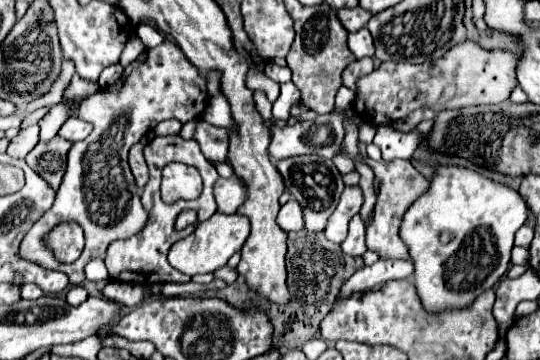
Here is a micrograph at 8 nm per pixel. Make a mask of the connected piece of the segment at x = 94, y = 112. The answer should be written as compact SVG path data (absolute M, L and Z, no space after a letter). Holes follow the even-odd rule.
M170 41L160 47L146 49L124 69L120 81L84 99L78 109L78 117L90 121L94 131L80 143L74 143L70 149L68 169L56 193L56 201L24 235L20 243L20 255L28 261L44 265L46 269L64 271L70 277L70 285L80 285L84 281L84 265L90 259L102 257L112 241L128 239L140 233L148 223L148 211L142 207L140 197L122 197L122 181L130 183L130 147L164 119L178 119L186 123L200 117L206 109L206 103L206 82L200 77L197 68ZM66 221L78 223L86 235L86 247L80 259L72 265L60 263L42 241L48 229Z

